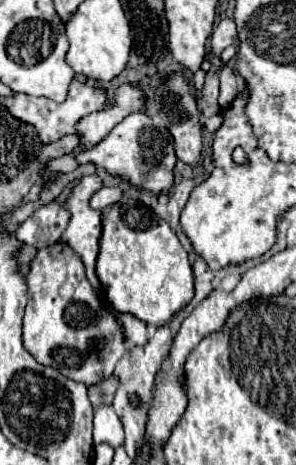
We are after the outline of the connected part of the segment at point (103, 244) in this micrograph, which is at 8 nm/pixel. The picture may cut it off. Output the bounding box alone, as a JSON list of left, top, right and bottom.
[96,199,194,327]

